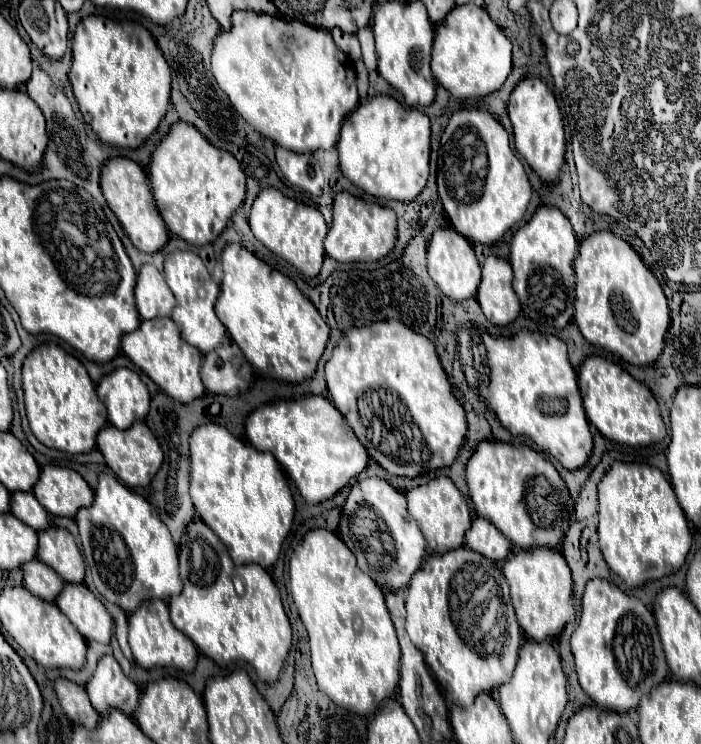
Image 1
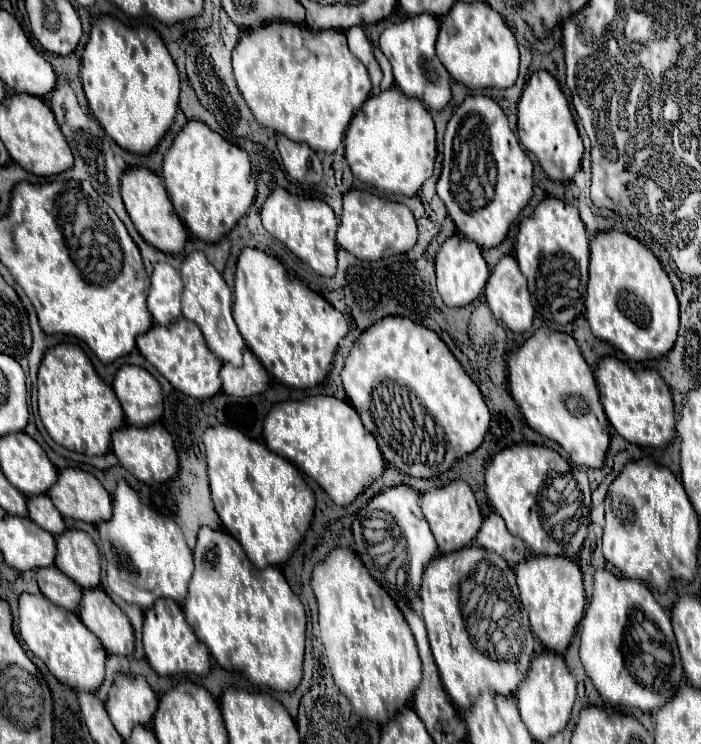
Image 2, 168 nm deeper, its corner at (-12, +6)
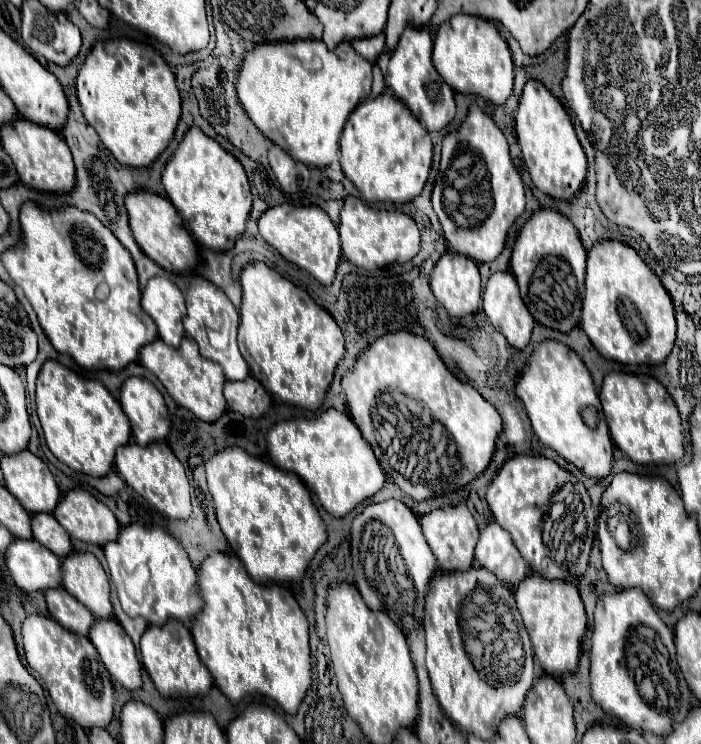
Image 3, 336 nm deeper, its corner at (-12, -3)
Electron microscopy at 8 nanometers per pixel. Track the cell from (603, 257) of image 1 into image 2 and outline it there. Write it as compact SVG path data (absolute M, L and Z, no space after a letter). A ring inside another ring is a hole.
M602 231L590 243L586 319L598 339L612 343L632 361L658 359L676 341L680 309L674 287L654 253L628 233Z

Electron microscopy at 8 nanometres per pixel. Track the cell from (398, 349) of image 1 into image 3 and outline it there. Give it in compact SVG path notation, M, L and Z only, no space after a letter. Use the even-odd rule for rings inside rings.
M392 332L370 344L356 360L356 366L344 376L342 388L348 396L348 408L354 424L370 442L384 472L400 490L416 502L430 500L444 492L454 492L478 478L496 448L502 420L496 408L484 400L470 384L460 382L440 360L434 346L424 336Z

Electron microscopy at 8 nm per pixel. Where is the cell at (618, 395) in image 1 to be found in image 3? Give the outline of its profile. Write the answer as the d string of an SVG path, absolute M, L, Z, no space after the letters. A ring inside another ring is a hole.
M610 372L600 390L602 410L616 446L636 464L676 464L684 456L680 412L658 380L647 375Z

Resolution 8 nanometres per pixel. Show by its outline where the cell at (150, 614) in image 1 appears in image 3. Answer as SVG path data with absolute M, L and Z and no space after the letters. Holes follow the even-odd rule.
M170 620L164 626L148 626L140 640L140 656L146 672L150 674L156 690L162 696L170 698L206 696L212 686L212 676L208 674L206 666L200 662L196 654L190 630L178 620Z

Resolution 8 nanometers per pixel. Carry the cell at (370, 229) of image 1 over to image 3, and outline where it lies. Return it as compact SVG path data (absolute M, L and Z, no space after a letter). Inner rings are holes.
M348 196L344 200L344 206L340 212L338 234L340 234L344 256L354 266L364 268L364 270L382 268L394 262L396 264L410 262L420 250L420 230L408 214L400 210L380 210L378 212L376 208L370 208L366 202L362 202L356 196Z

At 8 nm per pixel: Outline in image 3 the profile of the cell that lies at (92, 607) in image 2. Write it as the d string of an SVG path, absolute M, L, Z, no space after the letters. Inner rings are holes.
M114 618L96 620L88 638L96 646L114 682L122 684L126 690L138 690L142 686L142 664L136 648Z

